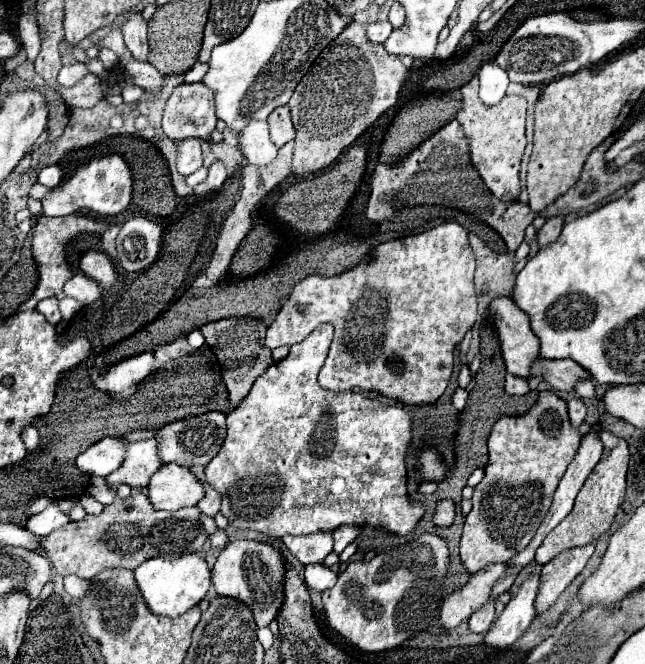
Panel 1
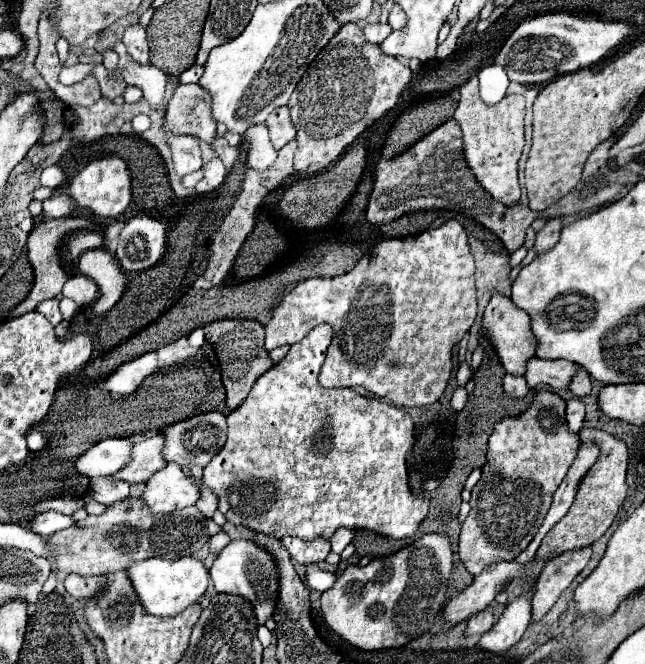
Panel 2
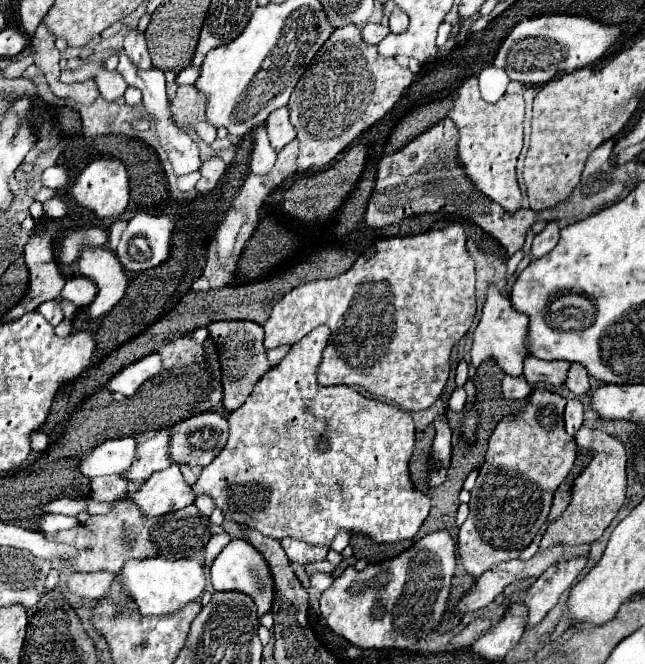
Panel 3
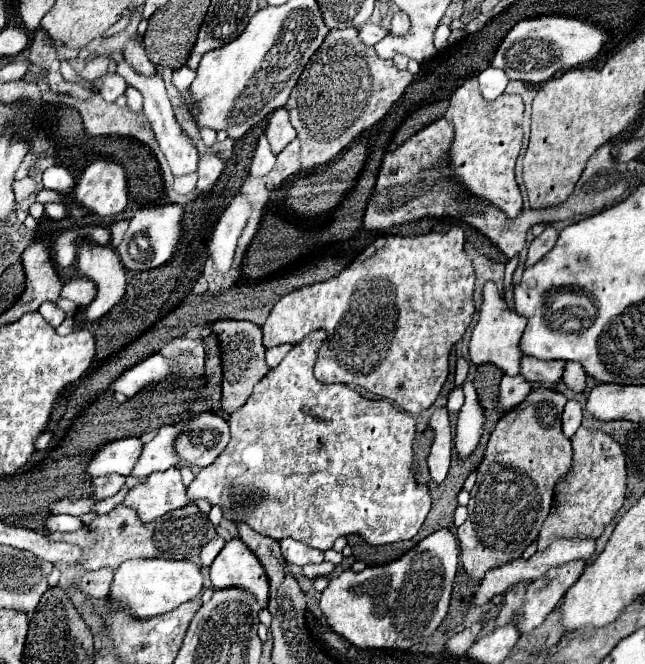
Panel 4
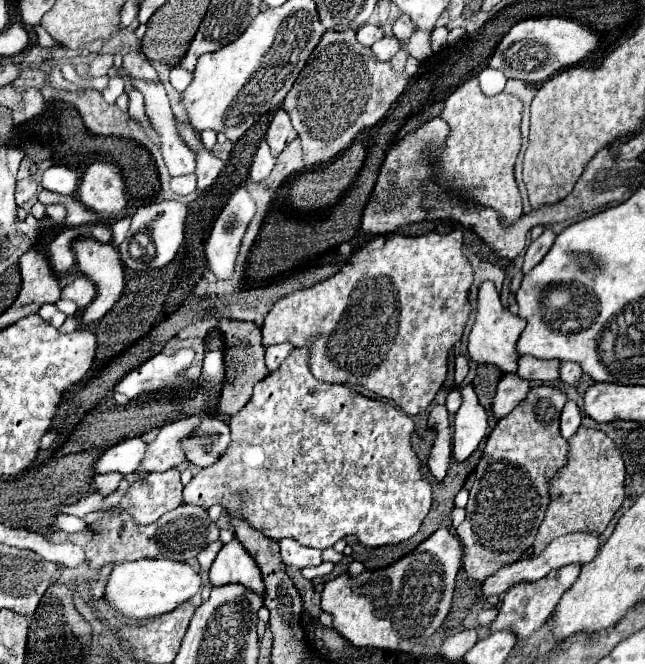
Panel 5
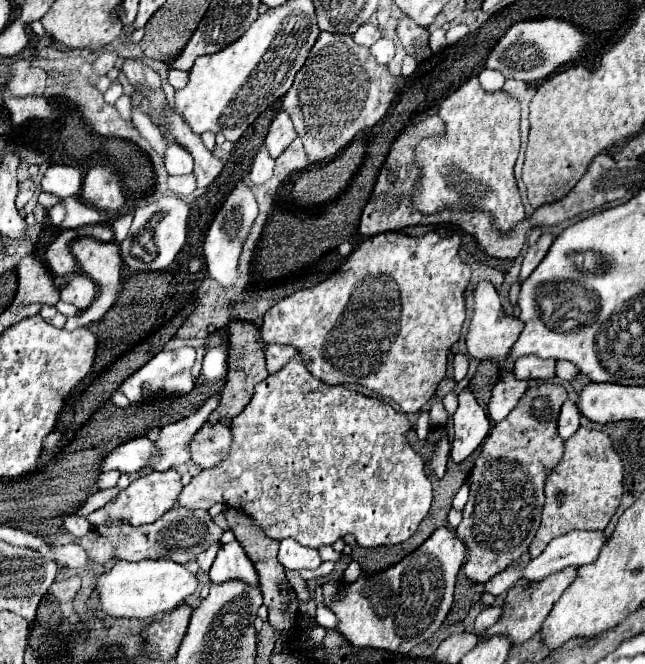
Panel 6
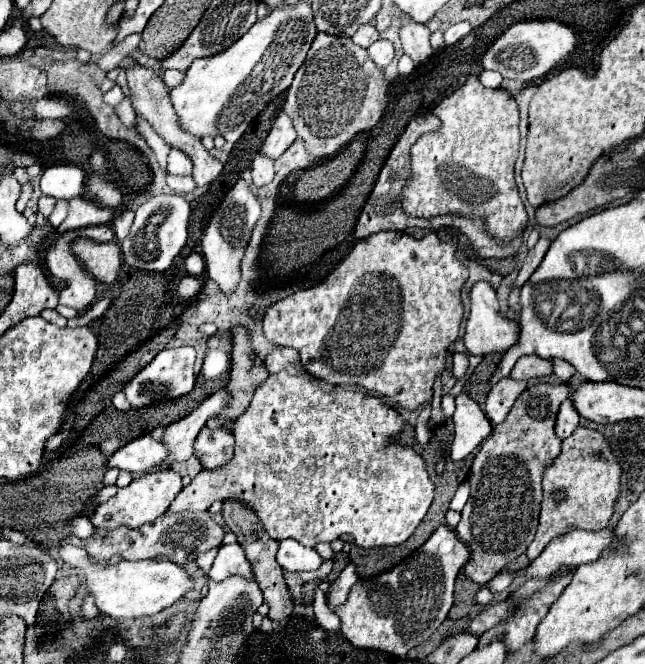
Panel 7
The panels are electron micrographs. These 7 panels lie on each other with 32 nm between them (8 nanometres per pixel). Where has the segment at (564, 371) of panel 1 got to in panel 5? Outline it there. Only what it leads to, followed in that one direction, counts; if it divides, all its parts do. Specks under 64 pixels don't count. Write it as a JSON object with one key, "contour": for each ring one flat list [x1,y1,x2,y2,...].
{"contour":[[520,356,518,376,524,380,554,382,560,376,560,360,538,360,532,356]]}

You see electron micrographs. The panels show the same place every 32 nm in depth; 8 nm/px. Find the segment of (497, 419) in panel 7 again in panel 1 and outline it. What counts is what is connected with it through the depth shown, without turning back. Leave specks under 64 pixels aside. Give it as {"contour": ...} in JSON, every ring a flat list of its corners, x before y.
{"contour":[[506,374,506,392,512,394,512,396,522,396,526,394,530,388,528,388,528,382,524,378,518,378,514,374]]}

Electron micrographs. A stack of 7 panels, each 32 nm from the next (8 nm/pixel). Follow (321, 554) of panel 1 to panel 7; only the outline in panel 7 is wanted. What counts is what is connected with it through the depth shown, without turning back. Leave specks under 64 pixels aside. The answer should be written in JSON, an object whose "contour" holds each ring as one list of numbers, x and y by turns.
{"contour":[[288,538,280,542,280,550,278,550,278,564,284,570,290,572,302,572,302,570,316,570,324,560,320,558,320,554,314,548,306,548,300,546,296,540]]}

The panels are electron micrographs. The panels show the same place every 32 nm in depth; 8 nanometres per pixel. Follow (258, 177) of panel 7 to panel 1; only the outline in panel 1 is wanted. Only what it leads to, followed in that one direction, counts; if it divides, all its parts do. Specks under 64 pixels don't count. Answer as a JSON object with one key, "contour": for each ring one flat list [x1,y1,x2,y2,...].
{"contour":[[252,120,248,128,240,130,238,146,242,154,256,166,266,166,276,158,278,148,268,136,268,124,264,120]]}

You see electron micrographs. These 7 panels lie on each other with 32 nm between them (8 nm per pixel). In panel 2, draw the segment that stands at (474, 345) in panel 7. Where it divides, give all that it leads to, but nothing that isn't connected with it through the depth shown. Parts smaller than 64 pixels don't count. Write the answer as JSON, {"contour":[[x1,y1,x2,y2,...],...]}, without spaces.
{"contour":[[494,292,490,304,486,306,484,312,484,320,482,320,482,328,480,328,480,344,472,356,472,370,476,370,482,363,482,358,486,354,486,348,482,346,482,342,488,340,494,346,494,352,498,352,498,358,502,362,502,366,506,368,506,372,514,374,514,376,524,376,526,374,526,364,530,358,536,356,536,338,532,336,530,330,530,318,524,314,524,310,520,310,518,306,514,306,514,302,498,292]]}

